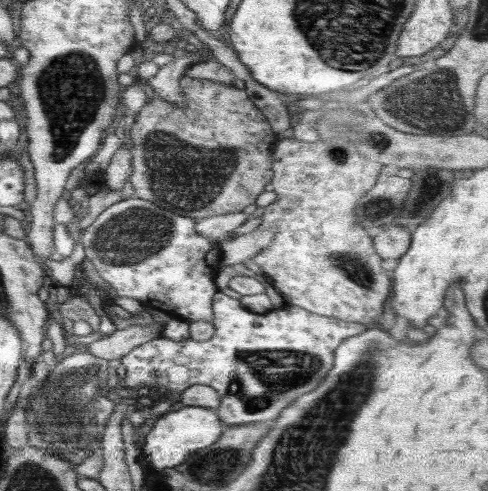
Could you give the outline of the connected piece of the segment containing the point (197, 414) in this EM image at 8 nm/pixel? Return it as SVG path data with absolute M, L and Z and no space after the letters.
M184 406L162 415L154 422L141 448L140 463L143 470L160 475L164 468L174 468L182 464L193 452L214 444L224 429L218 417L216 409L202 408L202 406Z

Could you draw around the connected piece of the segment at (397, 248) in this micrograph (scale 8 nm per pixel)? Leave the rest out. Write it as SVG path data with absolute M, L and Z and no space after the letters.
M396 223L381 227L384 231L373 239L376 252L384 260L398 260L408 250L411 234Z

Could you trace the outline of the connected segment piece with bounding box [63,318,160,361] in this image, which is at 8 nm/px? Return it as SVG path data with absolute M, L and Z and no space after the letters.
M63 318L63 332L68 349L71 351L88 349L90 353L106 360L119 360L134 347L140 346L160 335L158 326L131 326L116 330L110 336L94 336L88 340L77 338L73 334L74 321Z

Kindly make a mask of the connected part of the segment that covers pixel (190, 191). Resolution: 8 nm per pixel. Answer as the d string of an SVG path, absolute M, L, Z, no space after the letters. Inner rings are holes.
M186 74L180 77L180 88L186 98L186 107L176 107L154 92L152 101L138 111L138 117L132 124L126 139L133 156L129 178L134 188L133 197L145 199L174 215L192 218L196 222L210 216L244 211L249 204L256 203L258 195L264 192L264 186L271 182L271 156L277 146L278 134L272 131L270 123L250 101L245 89L238 89L233 84L192 78ZM188 144L198 146L204 154L188 154Z

